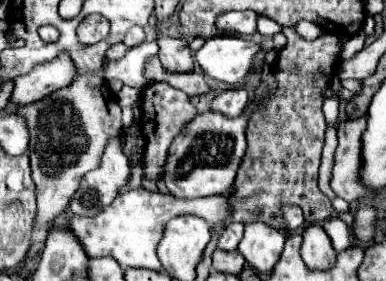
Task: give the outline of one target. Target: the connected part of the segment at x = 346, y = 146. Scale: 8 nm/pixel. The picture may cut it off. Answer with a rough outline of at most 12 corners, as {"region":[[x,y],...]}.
{"region":[[366,118],[338,124],[330,188],[350,204],[368,196],[358,184]]}

